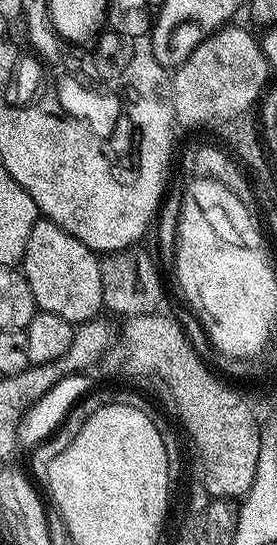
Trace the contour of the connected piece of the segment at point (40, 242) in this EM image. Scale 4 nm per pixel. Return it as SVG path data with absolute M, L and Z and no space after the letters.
M37 220L30 228L30 240L26 240L26 252L22 259L22 273L34 292L34 300L40 310L73 324L91 322L96 313L104 310L102 300L102 272L97 251L91 250L82 240L70 236L58 224Z

